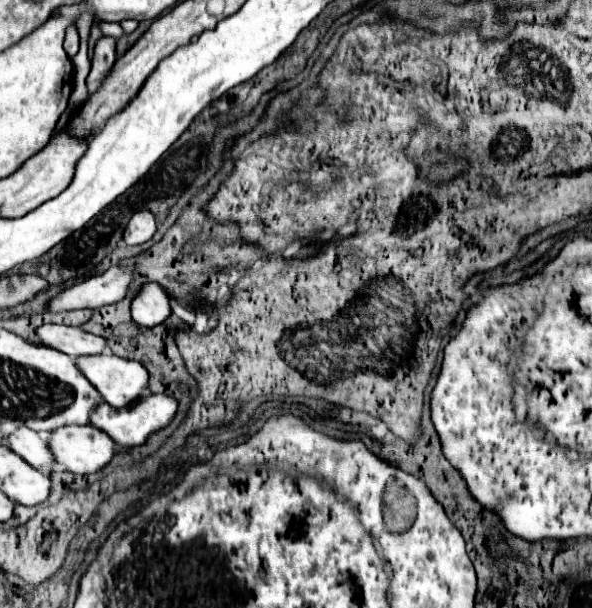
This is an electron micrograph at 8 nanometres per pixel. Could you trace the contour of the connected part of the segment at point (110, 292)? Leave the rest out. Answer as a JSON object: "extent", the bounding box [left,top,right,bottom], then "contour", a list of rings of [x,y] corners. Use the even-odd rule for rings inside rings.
{"extent":[46,267,132,313],"contour":[[[110,267],[104,275],[92,275],[82,283],[64,289],[46,305],[46,309],[50,313],[58,313],[58,311],[98,309],[102,305],[112,305],[126,297],[130,279],[132,279],[130,267]]]}

